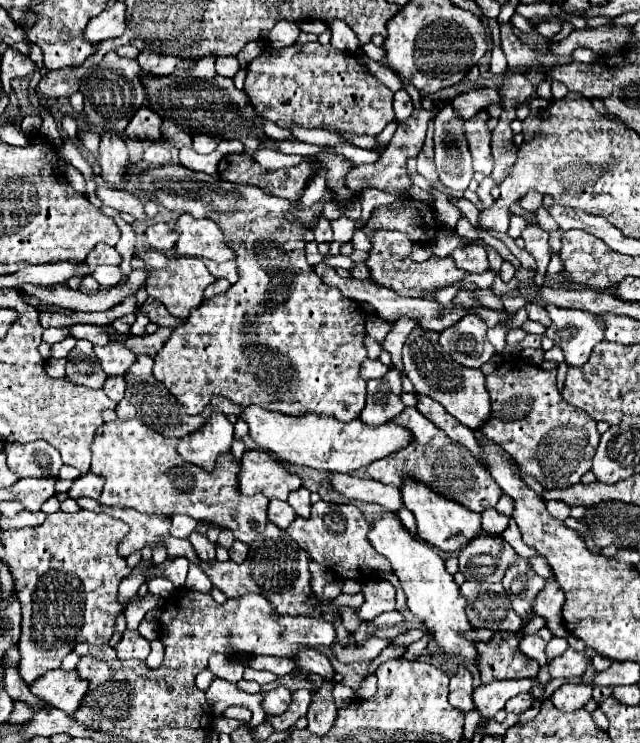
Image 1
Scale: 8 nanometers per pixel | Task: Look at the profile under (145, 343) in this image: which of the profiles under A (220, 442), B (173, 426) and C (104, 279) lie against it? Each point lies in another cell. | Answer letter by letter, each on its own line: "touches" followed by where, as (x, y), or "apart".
A: apart
B: touches (146, 354)
C: apart

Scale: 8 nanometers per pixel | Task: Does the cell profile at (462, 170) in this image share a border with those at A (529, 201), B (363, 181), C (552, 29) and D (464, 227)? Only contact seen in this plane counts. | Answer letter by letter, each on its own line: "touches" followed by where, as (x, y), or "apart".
A: apart
B: touches (438, 110)
C: apart
D: apart

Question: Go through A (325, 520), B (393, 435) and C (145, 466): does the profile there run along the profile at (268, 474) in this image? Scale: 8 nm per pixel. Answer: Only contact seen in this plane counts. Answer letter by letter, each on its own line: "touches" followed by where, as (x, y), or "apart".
A: apart
B: touches (268, 451)
C: touches (245, 494)

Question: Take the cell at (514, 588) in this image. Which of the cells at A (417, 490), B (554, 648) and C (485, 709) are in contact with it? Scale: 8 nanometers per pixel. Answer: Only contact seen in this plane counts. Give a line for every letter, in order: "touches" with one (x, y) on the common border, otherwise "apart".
A: apart
B: apart
C: apart

